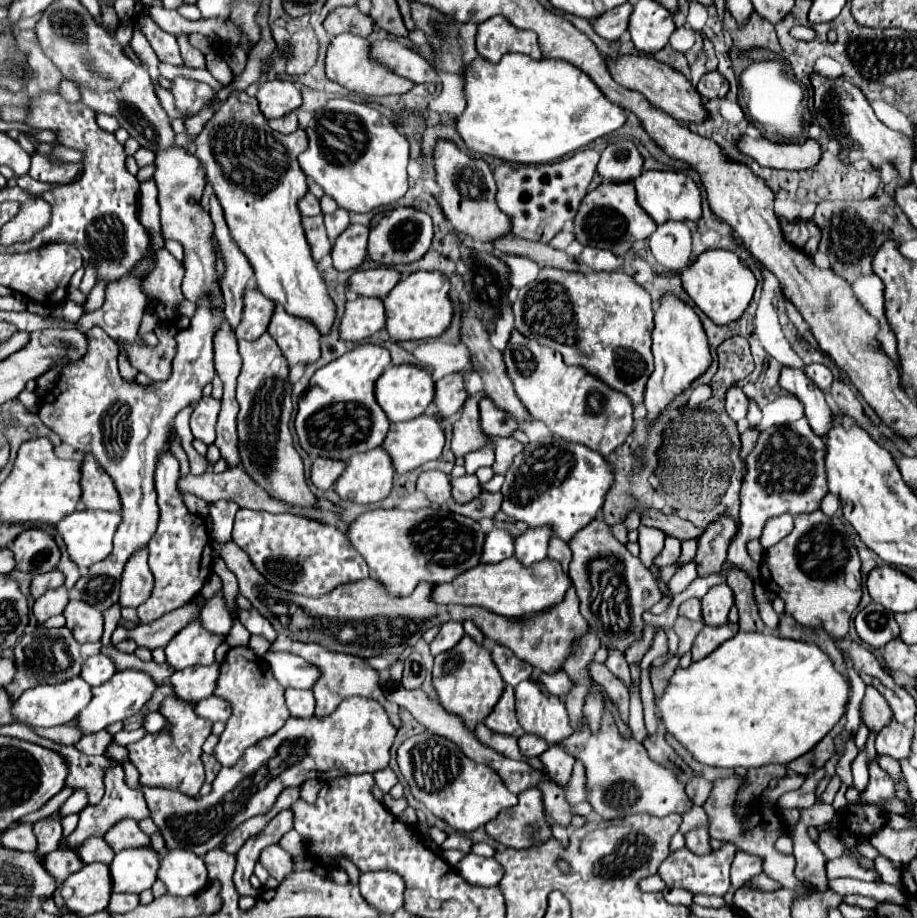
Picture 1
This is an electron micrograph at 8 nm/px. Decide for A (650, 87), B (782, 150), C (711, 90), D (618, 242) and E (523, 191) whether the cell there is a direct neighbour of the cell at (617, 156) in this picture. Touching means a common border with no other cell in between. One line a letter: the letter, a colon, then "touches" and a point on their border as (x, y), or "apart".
A: apart
B: apart
C: apart
D: touches (618, 181)
E: touches (598, 161)

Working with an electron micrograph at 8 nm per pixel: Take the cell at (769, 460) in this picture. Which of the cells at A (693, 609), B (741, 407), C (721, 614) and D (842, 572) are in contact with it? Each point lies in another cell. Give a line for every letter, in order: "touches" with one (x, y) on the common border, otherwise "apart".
A: touches (686, 600)
B: apart
C: touches (712, 586)
D: touches (806, 512)

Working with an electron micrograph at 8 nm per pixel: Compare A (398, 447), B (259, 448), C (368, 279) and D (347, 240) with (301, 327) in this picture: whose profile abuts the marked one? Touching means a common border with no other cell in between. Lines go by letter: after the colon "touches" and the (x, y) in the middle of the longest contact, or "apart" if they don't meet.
A: apart
B: touches (280, 348)
C: apart
D: apart

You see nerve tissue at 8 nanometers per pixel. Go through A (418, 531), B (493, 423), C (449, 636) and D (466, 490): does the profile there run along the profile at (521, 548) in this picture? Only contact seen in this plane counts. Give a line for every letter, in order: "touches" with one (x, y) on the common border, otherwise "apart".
A: apart
B: apart
C: apart
D: apart

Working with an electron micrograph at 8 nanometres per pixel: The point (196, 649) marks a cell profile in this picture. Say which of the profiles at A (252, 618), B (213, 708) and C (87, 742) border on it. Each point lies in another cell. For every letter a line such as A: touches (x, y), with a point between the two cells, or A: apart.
A: apart
B: apart
C: apart

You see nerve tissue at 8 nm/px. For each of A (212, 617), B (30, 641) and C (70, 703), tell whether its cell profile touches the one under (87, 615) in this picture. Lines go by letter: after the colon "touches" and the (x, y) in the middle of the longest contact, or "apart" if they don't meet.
A: apart
B: touches (77, 640)
C: apart

